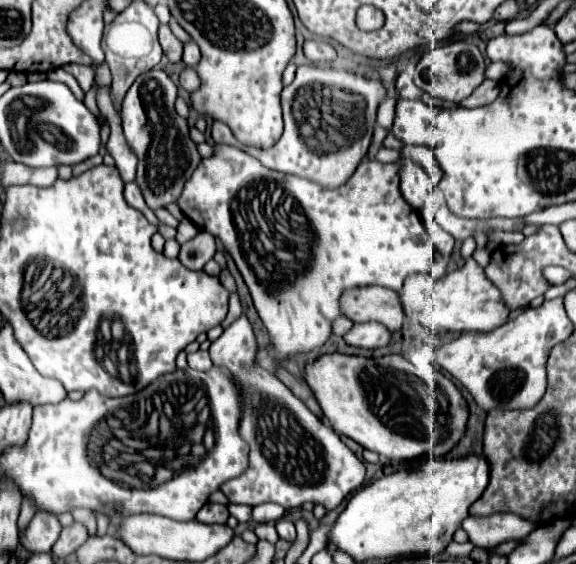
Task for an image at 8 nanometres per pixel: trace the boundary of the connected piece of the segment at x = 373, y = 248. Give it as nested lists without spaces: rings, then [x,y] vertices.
[[[216,144],[214,146],[216,154],[212,158],[206,158],[200,162],[198,170],[194,170],[190,182],[184,186],[182,190],[182,196],[178,198],[178,206],[180,210],[186,214],[186,218],[190,218],[200,230],[206,230],[214,236],[218,236],[224,244],[224,248],[232,254],[250,294],[252,294],[252,300],[254,300],[254,306],[256,306],[256,312],[266,328],[266,334],[268,334],[268,344],[266,346],[258,346],[258,352],[256,352],[256,366],[262,366],[264,370],[268,370],[270,374],[278,374],[278,368],[280,368],[280,362],[296,356],[296,354],[306,354],[306,352],[314,352],[316,348],[324,346],[330,336],[332,336],[332,322],[342,316],[342,310],[340,310],[340,298],[346,290],[352,290],[352,288],[358,288],[358,286],[392,286],[392,290],[400,292],[402,290],[402,284],[408,276],[412,274],[430,274],[434,264],[436,264],[436,258],[434,258],[434,248],[430,244],[430,238],[420,222],[420,216],[408,206],[408,202],[404,202],[402,194],[400,194],[400,188],[398,188],[398,182],[396,182],[396,162],[394,164],[382,164],[382,162],[376,162],[376,160],[366,160],[366,162],[360,162],[360,166],[356,168],[356,172],[350,176],[350,180],[334,190],[330,188],[324,188],[308,178],[300,178],[300,176],[288,176],[288,174],[282,174],[282,172],[276,172],[276,170],[270,170],[266,166],[262,166],[256,158],[252,158],[250,154],[246,154],[244,150],[240,148],[234,148],[234,146],[224,146],[224,144]]]

